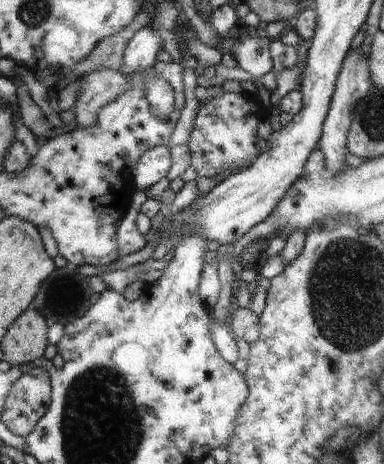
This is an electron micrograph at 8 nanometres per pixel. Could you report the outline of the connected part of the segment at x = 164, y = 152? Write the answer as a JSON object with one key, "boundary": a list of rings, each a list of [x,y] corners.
{"boundary":[[[166,145],[151,147],[141,158],[137,167],[138,186],[141,190],[153,188],[173,168],[172,149]]]}

